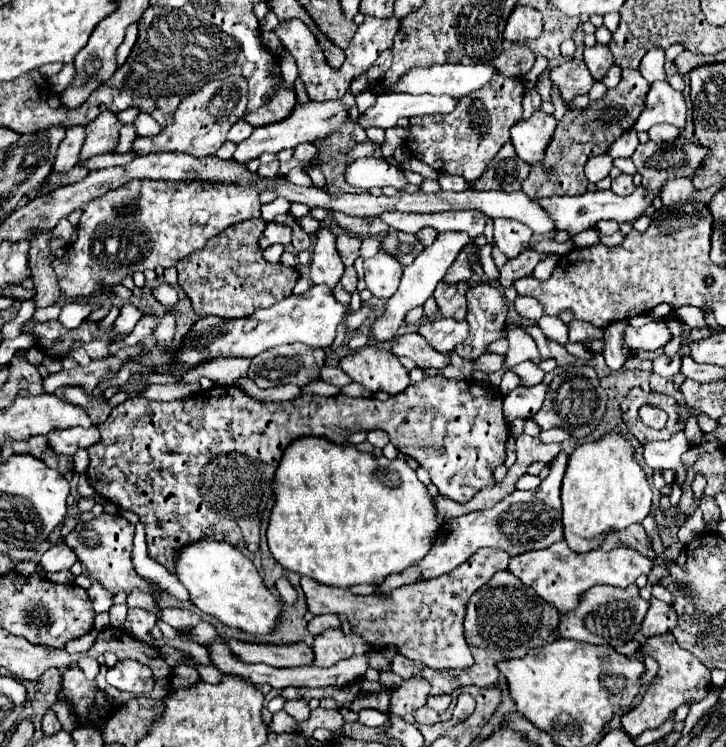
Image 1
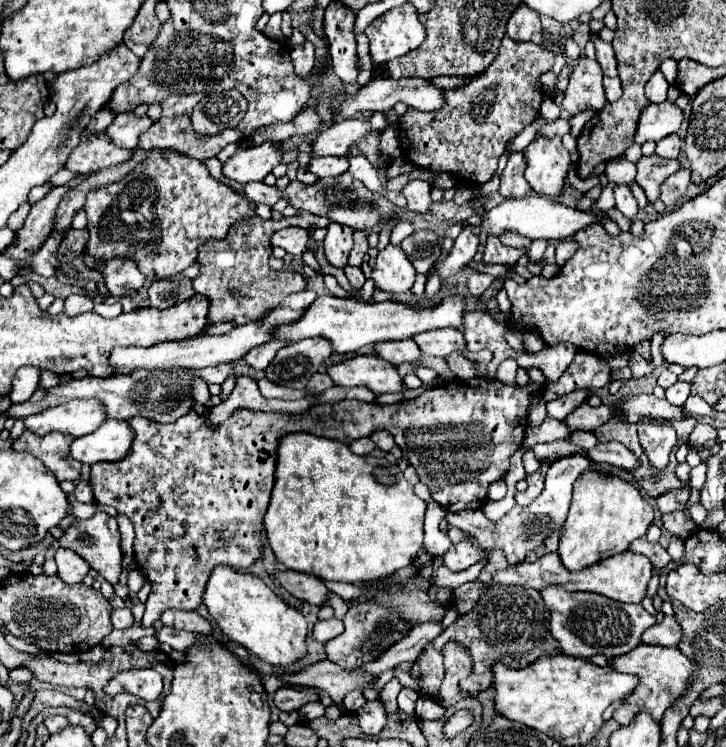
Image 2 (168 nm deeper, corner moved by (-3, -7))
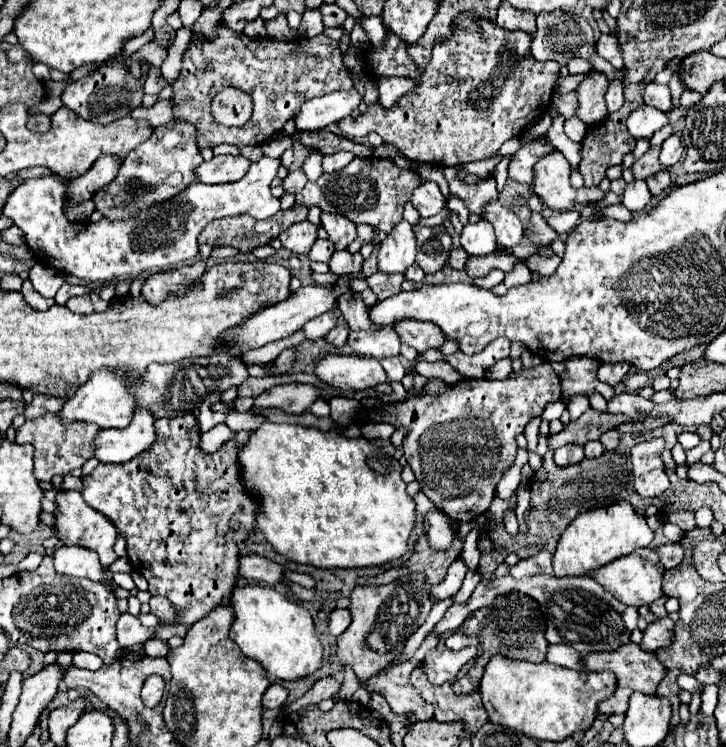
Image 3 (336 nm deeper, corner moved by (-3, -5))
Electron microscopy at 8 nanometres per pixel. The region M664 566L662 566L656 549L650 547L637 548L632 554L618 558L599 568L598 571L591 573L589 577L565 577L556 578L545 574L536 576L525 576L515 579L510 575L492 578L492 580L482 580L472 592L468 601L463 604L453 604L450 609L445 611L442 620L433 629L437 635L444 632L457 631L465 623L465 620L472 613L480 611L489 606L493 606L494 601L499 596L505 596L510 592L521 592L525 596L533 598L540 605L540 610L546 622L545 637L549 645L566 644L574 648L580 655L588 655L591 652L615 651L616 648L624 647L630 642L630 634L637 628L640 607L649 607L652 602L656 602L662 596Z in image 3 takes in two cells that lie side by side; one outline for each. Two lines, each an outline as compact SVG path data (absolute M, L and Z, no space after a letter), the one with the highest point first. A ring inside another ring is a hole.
M645 547L637 548L632 554L599 568L598 571L591 573L590 577L601 584L607 592L612 593L619 602L640 609L640 607L649 607L652 602L665 596L663 592L664 571L656 549Z
M545 574L525 576L515 579L510 575L482 580L472 592L468 601L463 604L453 604L445 611L442 620L433 629L437 635L444 632L457 631L472 613L493 606L499 596L510 592L521 592L533 598L540 605L540 610L546 622L545 637L549 645L566 644L574 648L580 655L591 652L615 651L630 642L630 634L637 628L639 609L619 602L612 593L607 592L601 584L592 577L556 578Z

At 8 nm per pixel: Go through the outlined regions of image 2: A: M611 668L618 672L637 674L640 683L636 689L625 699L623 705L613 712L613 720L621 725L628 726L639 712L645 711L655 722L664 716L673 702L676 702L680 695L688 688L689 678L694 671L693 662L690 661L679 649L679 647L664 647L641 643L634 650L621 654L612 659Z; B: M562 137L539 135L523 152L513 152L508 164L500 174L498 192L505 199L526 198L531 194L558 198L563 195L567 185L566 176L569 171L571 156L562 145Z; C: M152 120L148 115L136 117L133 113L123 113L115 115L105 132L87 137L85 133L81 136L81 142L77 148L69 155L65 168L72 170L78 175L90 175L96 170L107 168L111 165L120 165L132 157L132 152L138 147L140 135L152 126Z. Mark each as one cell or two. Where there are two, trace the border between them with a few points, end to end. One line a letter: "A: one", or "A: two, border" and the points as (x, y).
A: one
B: two, border (523, 152), (525, 161), (523, 177), (533, 193)
C: two, border (105, 132), (104, 135), (112, 143), (120, 147), (129, 148), (132, 151)

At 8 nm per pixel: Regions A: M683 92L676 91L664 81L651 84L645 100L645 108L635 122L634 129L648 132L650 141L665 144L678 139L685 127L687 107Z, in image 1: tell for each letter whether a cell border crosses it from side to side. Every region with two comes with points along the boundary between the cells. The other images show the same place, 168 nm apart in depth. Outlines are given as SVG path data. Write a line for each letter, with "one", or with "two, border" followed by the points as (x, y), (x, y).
A: two, border (680, 129), (667, 123), (657, 123), (648, 132)

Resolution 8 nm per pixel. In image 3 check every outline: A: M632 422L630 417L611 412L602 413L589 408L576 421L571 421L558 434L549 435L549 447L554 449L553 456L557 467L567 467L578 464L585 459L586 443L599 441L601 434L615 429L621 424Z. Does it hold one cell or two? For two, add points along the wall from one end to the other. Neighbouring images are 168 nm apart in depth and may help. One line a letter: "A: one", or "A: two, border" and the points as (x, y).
A: two, border (582, 447), (578, 443), (570, 442), (554, 450)

